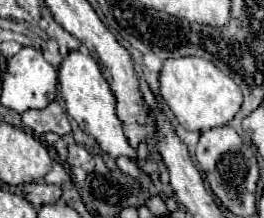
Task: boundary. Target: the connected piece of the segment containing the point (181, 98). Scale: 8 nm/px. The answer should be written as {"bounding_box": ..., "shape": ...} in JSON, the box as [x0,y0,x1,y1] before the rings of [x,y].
{"bounding_box":[161,58,243,130],"shape":[[[177,58],[165,60],[161,72],[161,96],[169,104],[177,122],[185,130],[211,130],[217,126],[227,126],[239,112],[243,104],[243,94],[239,86],[227,78],[213,62],[205,58]]]}

